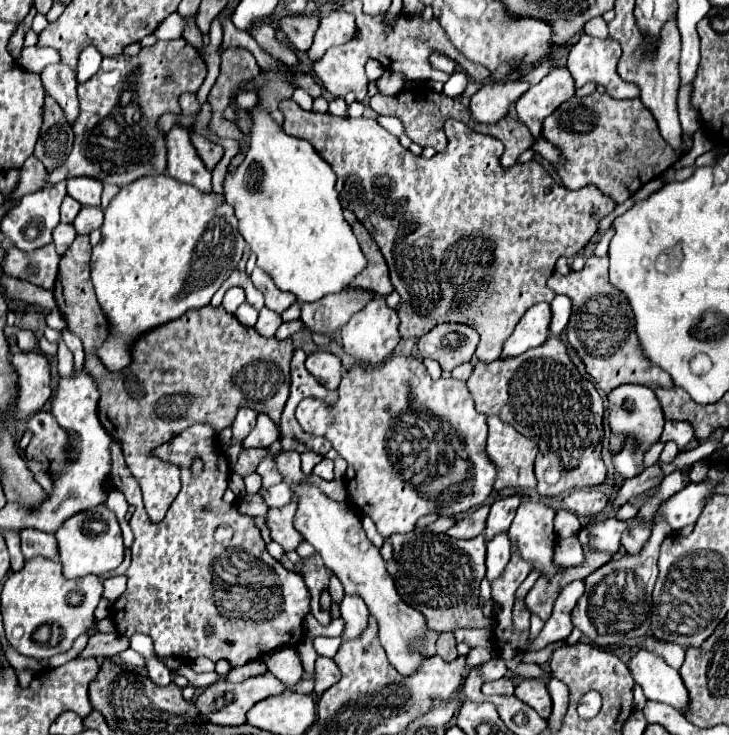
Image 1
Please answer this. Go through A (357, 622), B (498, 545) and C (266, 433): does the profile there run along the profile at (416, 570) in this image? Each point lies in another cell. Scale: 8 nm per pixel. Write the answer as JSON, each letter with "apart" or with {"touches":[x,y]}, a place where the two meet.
{"A":"apart","B":{"touches":[485,557]},"C":"apart"}

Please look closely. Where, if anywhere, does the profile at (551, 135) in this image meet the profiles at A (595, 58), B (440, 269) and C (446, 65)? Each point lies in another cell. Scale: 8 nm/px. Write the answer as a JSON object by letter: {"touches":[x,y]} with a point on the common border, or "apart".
{"A":{"touches":[621,98]},"B":{"touches":[596,187]},"C":"apart"}

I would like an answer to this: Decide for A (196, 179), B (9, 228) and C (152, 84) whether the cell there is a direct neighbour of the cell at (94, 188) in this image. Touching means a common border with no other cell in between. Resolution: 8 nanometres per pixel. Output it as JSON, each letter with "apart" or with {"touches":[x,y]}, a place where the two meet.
{"A":"apart","B":{"touches":[66,187]},"C":{"touches":[88,177]}}

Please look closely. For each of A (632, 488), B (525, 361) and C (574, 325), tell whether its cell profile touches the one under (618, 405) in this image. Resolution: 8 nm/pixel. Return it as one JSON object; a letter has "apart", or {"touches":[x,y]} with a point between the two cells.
{"A":{"touches":[636,474]},"B":{"touches":[605,406]},"C":{"touches":[629,383]}}

